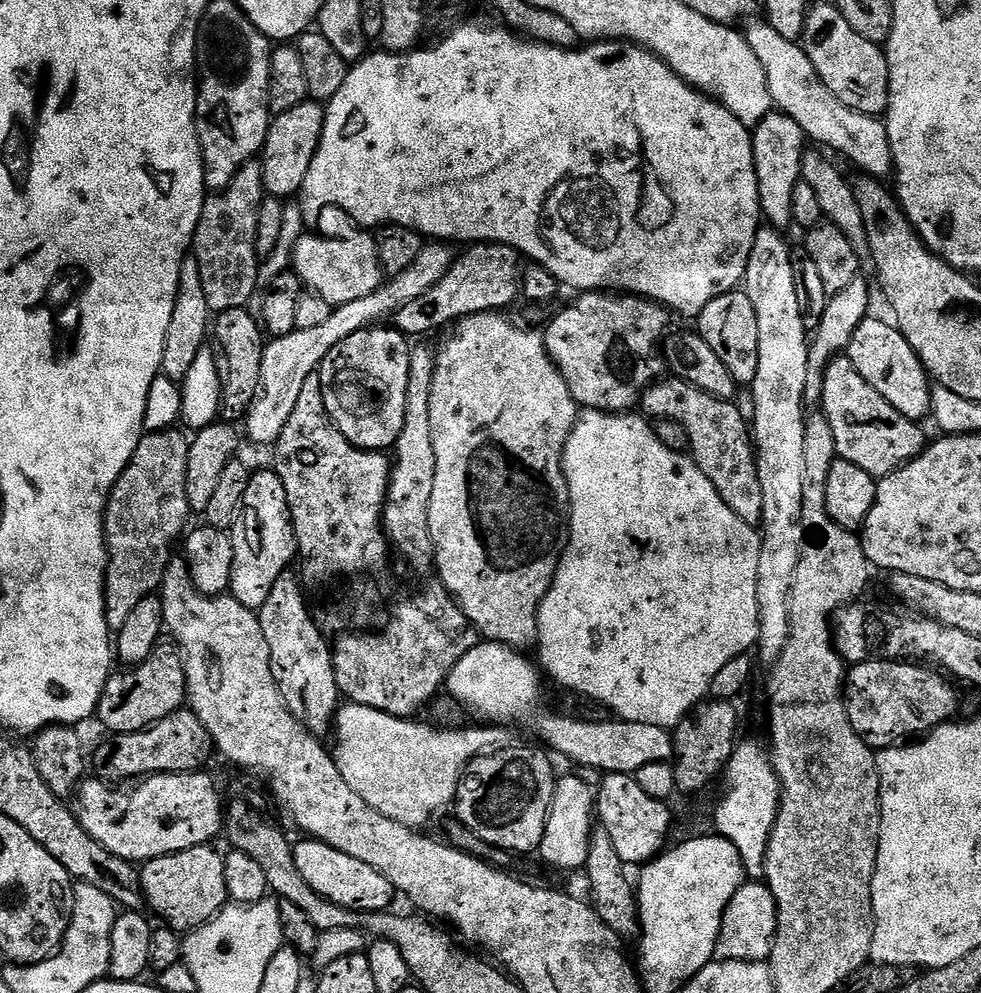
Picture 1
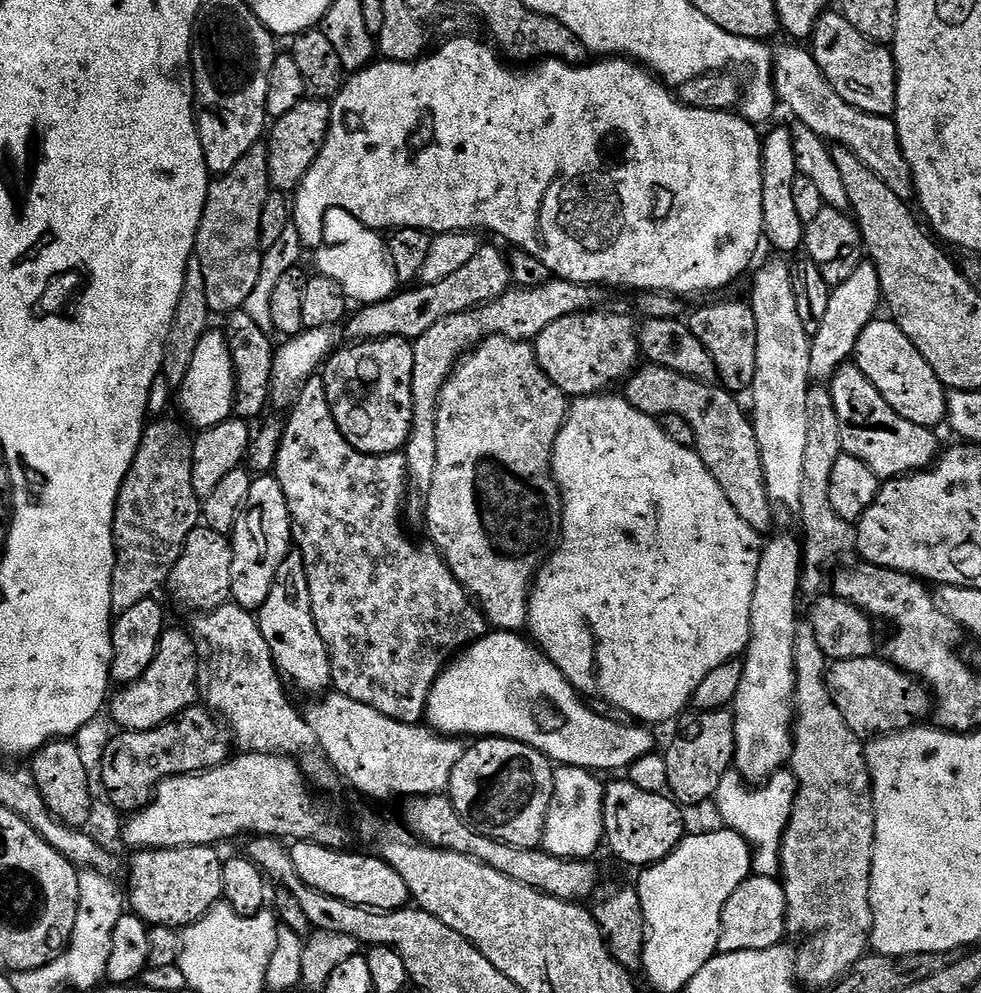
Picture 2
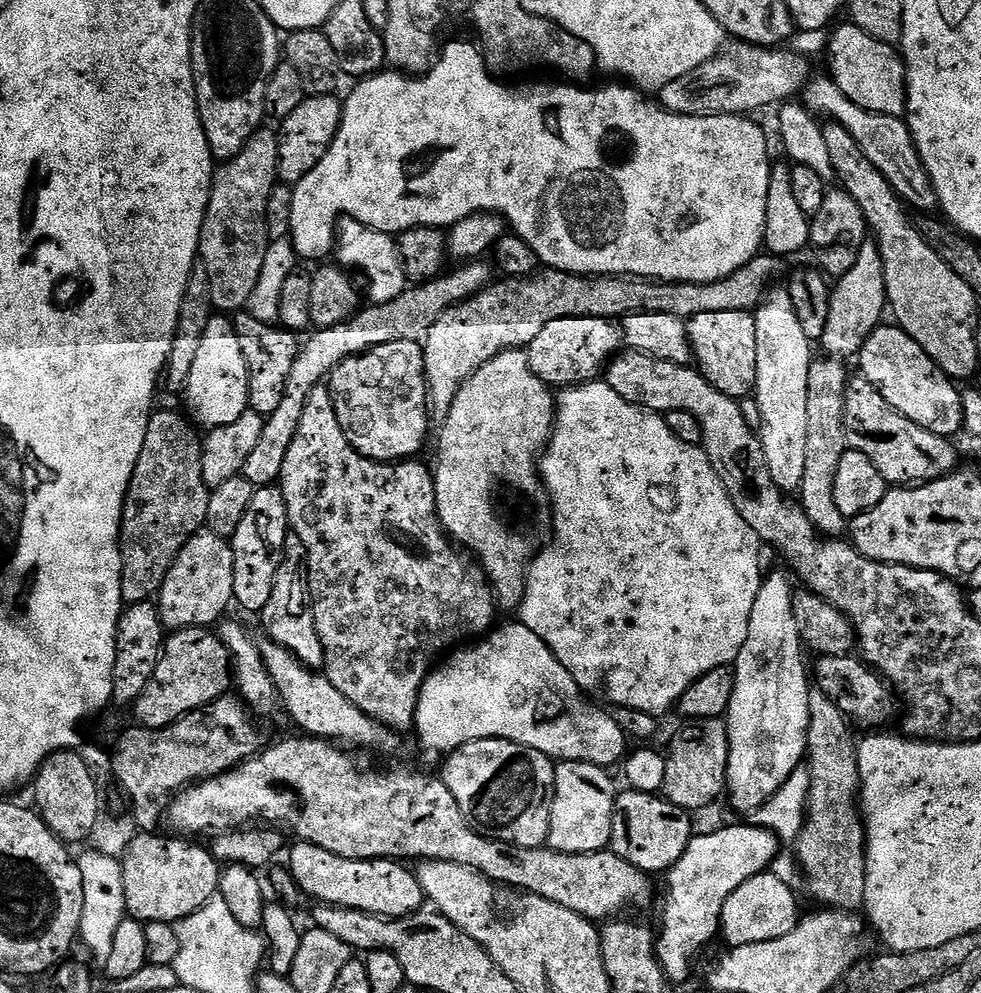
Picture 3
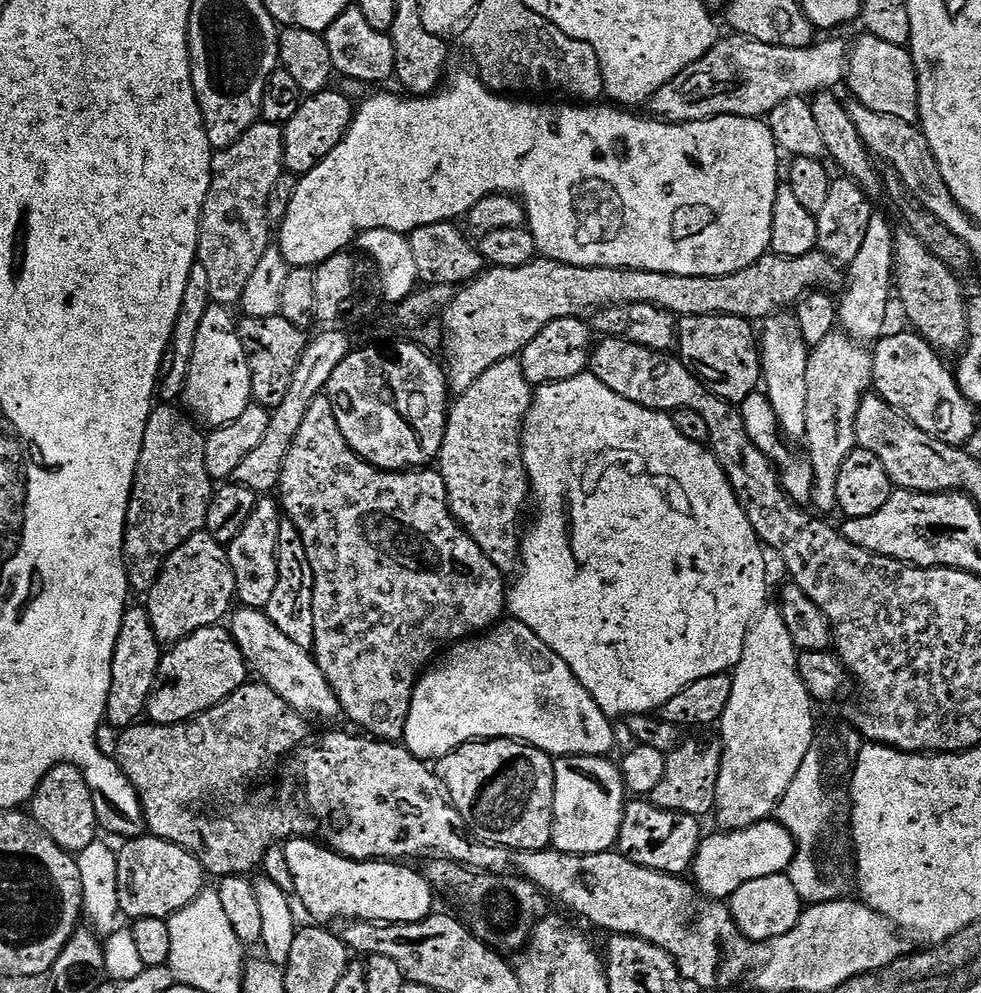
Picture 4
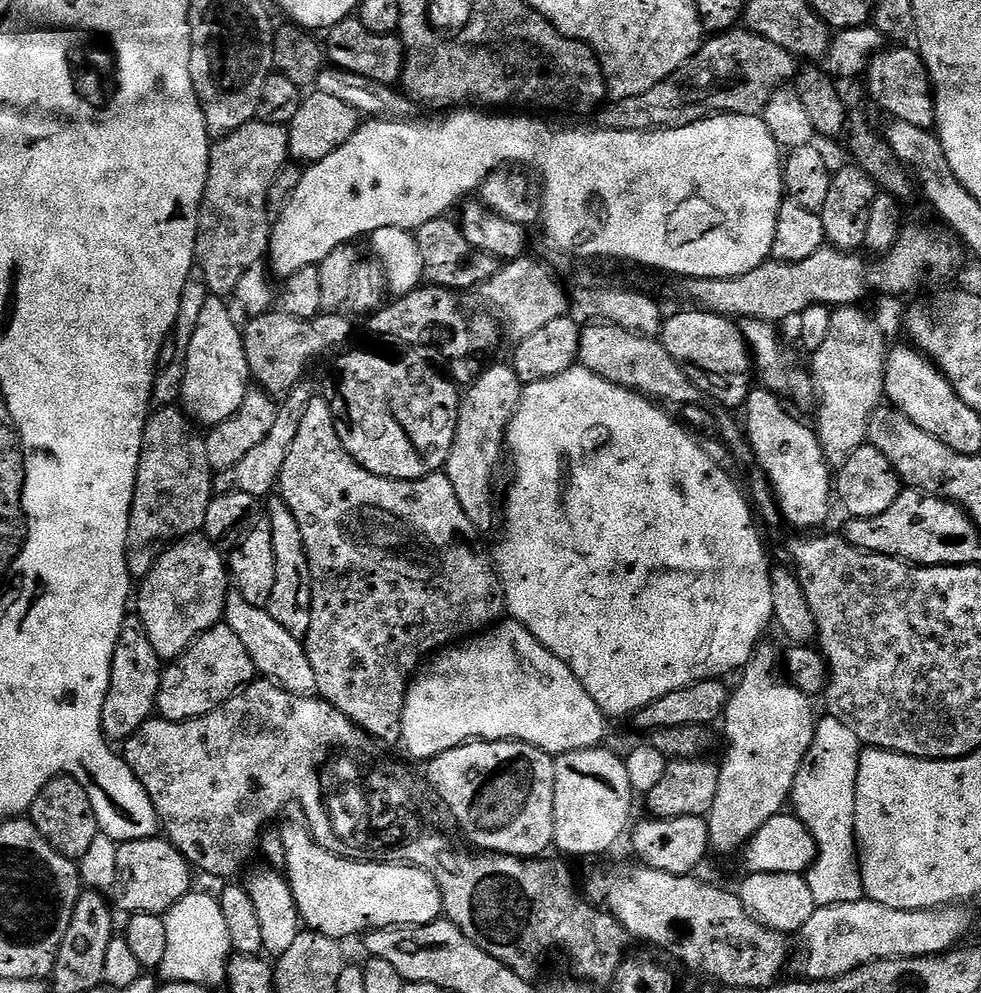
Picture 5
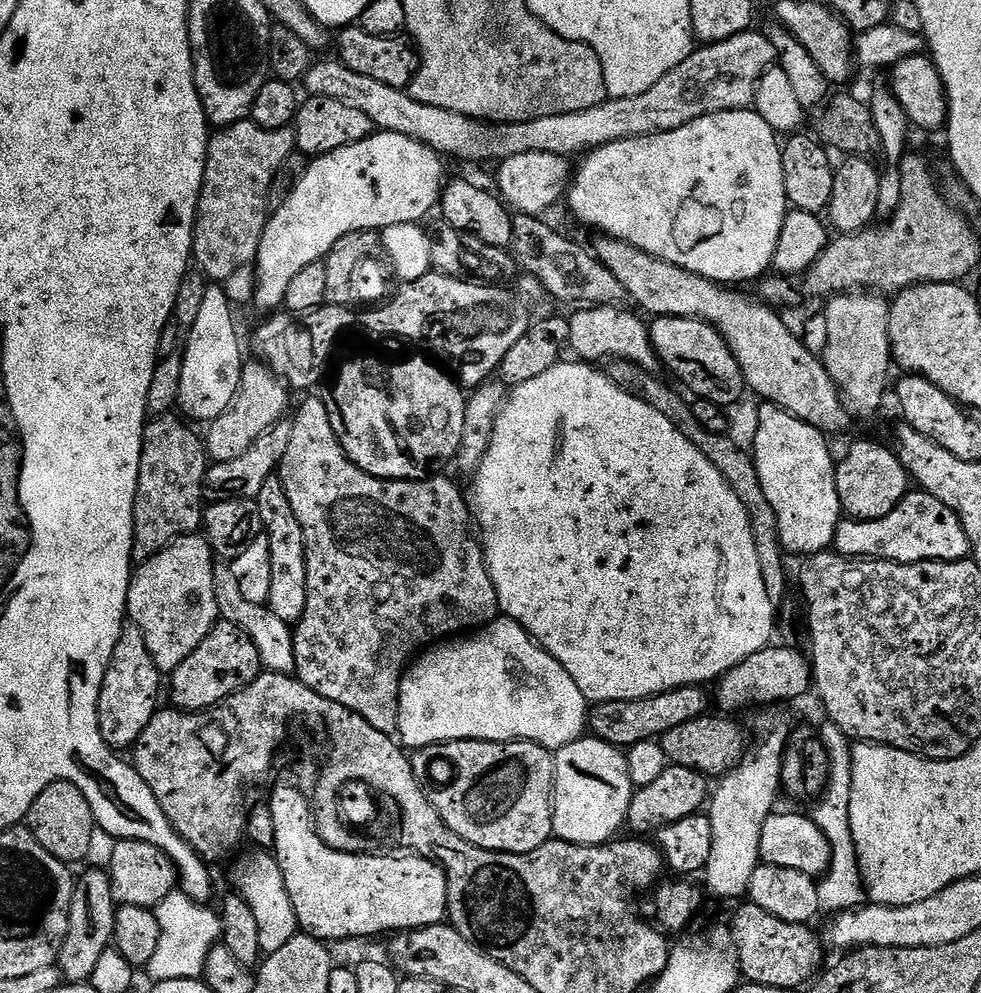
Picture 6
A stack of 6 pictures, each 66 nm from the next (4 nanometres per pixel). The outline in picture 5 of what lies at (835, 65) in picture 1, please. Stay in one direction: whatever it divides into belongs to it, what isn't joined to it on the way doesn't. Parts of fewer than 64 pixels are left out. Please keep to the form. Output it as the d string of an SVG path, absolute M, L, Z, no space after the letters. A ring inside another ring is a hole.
M910 46L889 47L868 63L868 92L882 111L889 112L892 120L910 122L910 126L931 129L936 122L936 101L932 95L932 83L919 51L915 47L906 47Z

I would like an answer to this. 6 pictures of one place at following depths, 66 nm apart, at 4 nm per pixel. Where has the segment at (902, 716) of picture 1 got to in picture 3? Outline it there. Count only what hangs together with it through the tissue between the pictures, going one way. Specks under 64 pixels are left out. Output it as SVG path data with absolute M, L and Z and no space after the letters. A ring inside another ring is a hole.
M849 654L846 656L821 656L814 664L814 684L815 687L857 729L880 730L883 724L888 724L898 716L898 697L892 691L887 680L873 668L868 667L859 655ZM897 704L897 712L896 712ZM856 724L857 725L856 725Z

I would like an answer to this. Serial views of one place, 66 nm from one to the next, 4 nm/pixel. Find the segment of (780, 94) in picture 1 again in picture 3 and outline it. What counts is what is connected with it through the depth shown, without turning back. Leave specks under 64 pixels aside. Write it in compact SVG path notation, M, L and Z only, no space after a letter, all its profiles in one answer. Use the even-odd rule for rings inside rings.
M827 75L809 79L802 89L802 103L813 116L817 118L827 118L829 121L841 124L850 132L854 142L862 146L862 154L878 166L878 170L890 182L890 186L904 201L909 209L921 208L924 214L928 214L931 208L937 207L934 186L924 169L922 158L916 149L914 138L910 134L907 123L898 116L883 116L862 110Z

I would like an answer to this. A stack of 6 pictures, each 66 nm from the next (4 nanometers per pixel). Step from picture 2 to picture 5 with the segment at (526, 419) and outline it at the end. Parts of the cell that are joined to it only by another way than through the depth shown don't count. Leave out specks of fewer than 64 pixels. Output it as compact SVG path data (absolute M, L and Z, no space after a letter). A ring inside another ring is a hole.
M507 363L496 364L493 368L485 367L471 384L467 385L460 401L458 414L458 430L454 434L454 446L450 446L450 458L446 465L446 475L450 478L450 486L454 486L454 494L458 494L458 502L462 502L462 510L466 510L466 518L481 533L488 532L492 523L498 520L498 500L492 497L492 483L496 480L496 471L500 468L500 459L506 456L506 437L508 423L520 405L522 385L518 374Z

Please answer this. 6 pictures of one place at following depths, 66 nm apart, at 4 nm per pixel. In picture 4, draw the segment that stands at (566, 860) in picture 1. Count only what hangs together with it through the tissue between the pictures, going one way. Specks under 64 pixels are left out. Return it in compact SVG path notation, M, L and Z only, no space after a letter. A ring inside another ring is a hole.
M561 756L555 761L551 843L555 851L585 856L617 847L626 789L619 767L610 761L602 756Z

